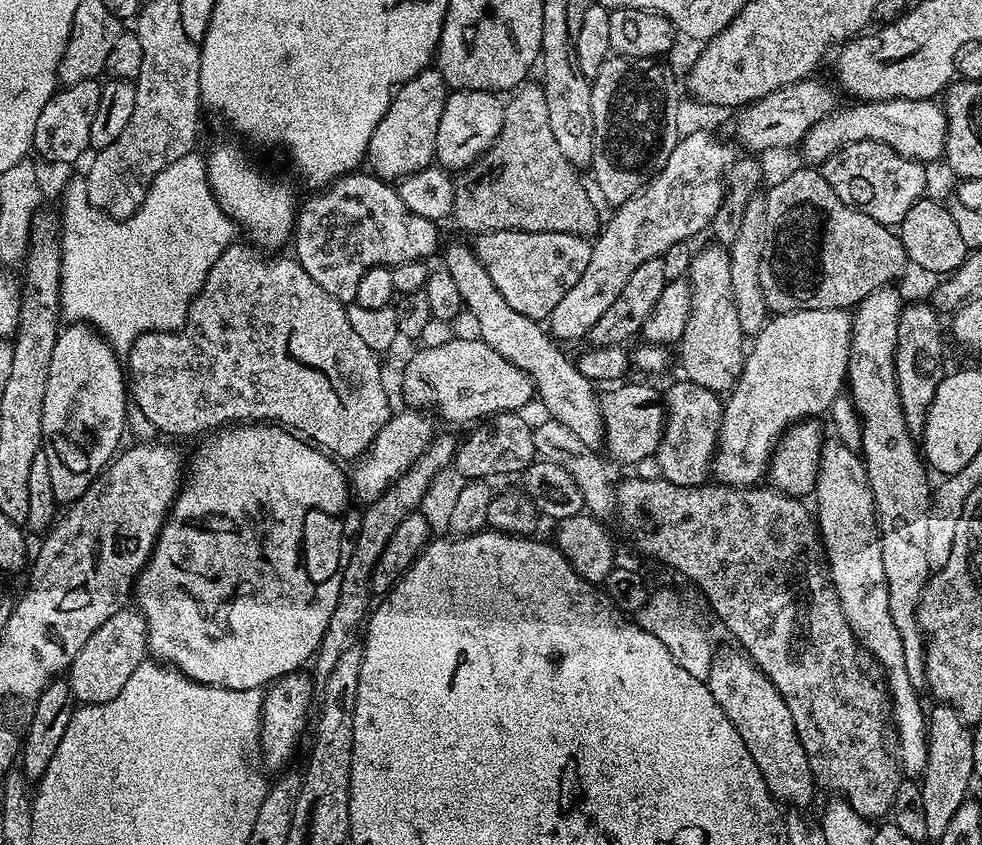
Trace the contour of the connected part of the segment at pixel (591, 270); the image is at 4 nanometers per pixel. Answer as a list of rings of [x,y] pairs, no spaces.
[[[692,132],[681,135],[680,141],[674,146],[674,150],[670,154],[670,158],[666,162],[666,166],[662,166],[662,170],[652,178],[651,182],[645,187],[644,191],[639,196],[634,196],[625,204],[619,205],[615,209],[616,212],[612,217],[607,217],[606,225],[600,230],[595,237],[594,247],[590,254],[590,262],[586,262],[586,270],[582,273],[582,278],[575,286],[566,294],[566,298],[562,298],[562,302],[558,302],[558,306],[552,311],[550,317],[550,332],[557,341],[565,342],[564,340],[580,340],[591,333],[593,326],[598,322],[598,318],[602,318],[602,314],[606,314],[606,310],[610,310],[610,306],[614,306],[614,302],[622,294],[624,287],[630,282],[630,276],[634,274],[634,270],[638,270],[638,266],[642,266],[642,262],[647,260],[657,259],[661,254],[668,252],[675,244],[682,244],[691,241],[691,236],[696,236],[700,231],[707,229],[711,225],[714,214],[718,214],[718,206],[723,202],[726,195],[726,177],[732,167],[738,160],[738,154],[728,144],[723,144],[720,140],[715,140],[706,132]]]

